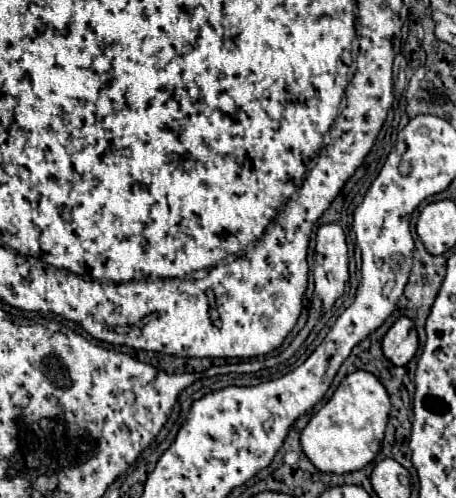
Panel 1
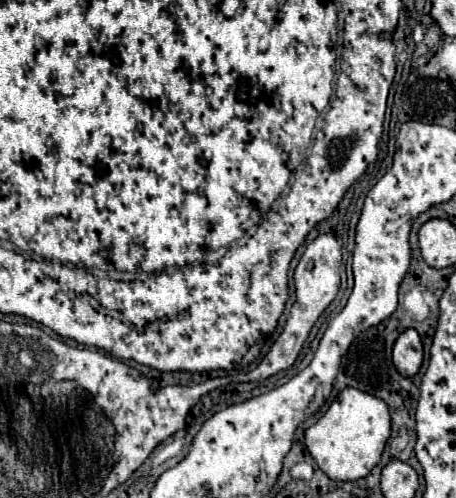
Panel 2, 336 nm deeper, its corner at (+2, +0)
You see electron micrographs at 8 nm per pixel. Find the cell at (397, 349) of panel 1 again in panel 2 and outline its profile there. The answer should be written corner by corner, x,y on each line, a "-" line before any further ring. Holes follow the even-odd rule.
407,328
393,346
393,364
397,372
405,378
415,376
423,362
423,344
417,330

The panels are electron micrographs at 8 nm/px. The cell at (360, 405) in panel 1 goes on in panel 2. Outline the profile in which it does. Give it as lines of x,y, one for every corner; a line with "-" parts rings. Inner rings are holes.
345,388
333,400
329,410
305,430
305,446
317,466
331,480
359,480
371,472
371,468
381,460
383,448
391,434
391,418
387,404
367,392
357,388

